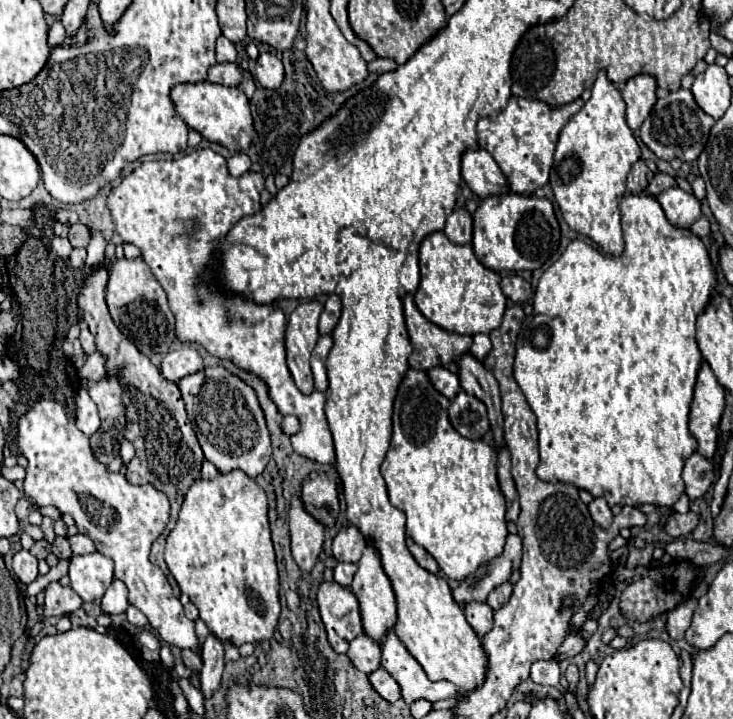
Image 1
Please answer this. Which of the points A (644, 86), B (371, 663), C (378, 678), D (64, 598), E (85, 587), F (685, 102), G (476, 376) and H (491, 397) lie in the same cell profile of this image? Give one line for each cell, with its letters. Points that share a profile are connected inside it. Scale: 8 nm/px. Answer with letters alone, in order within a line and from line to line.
A
B
C
D
E
F
G H

